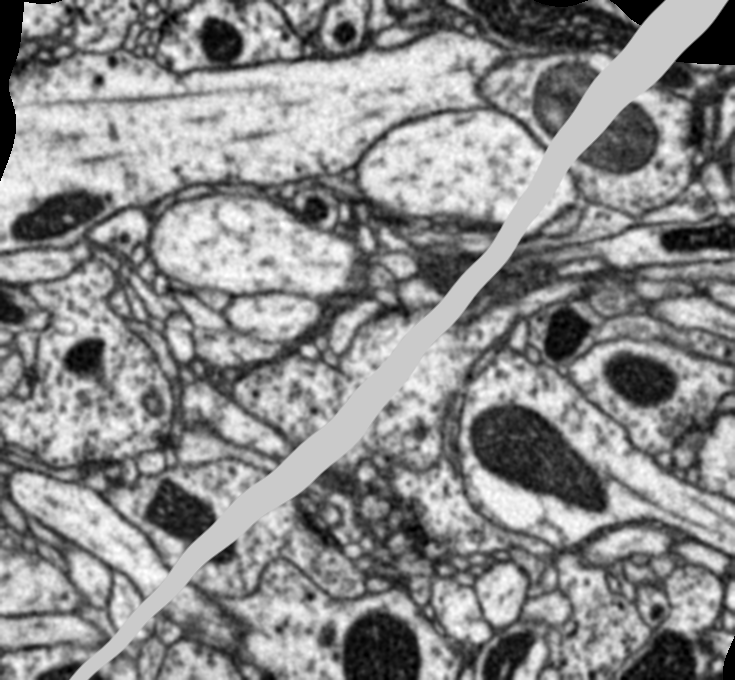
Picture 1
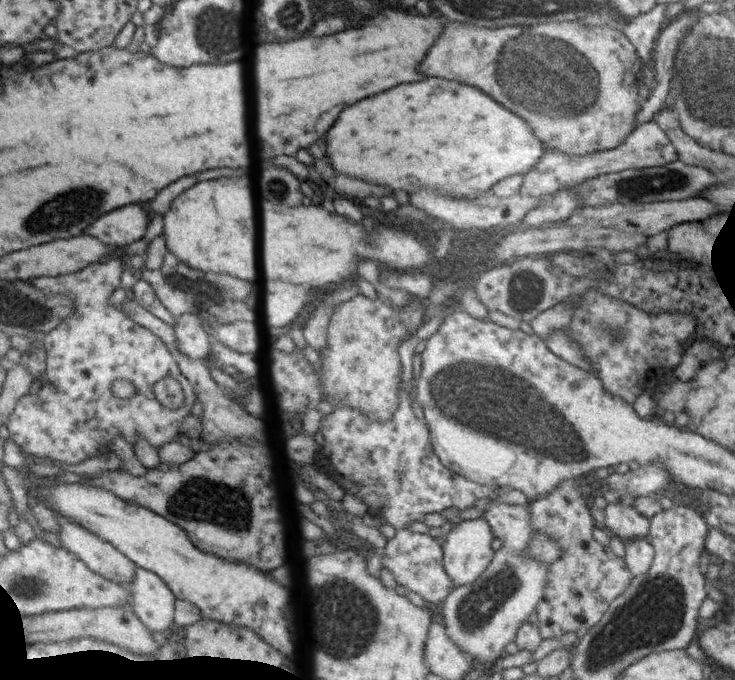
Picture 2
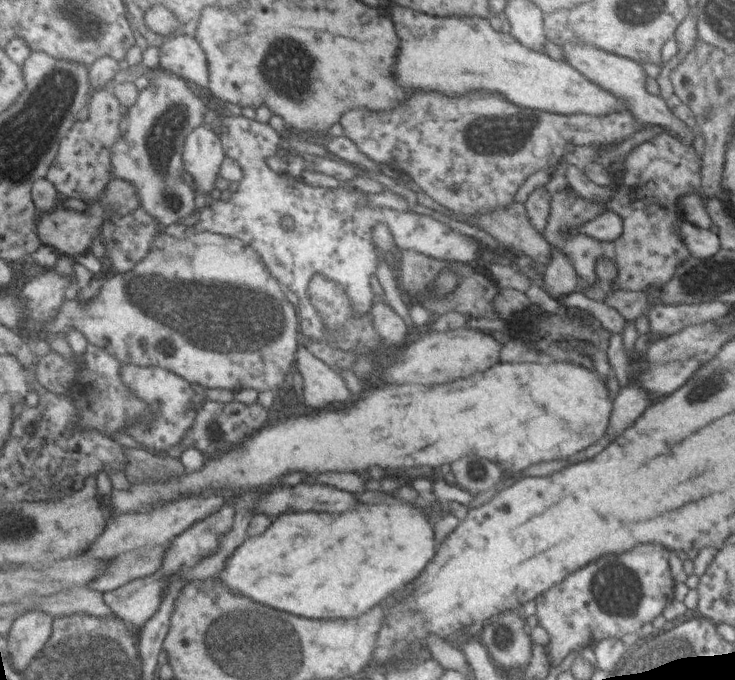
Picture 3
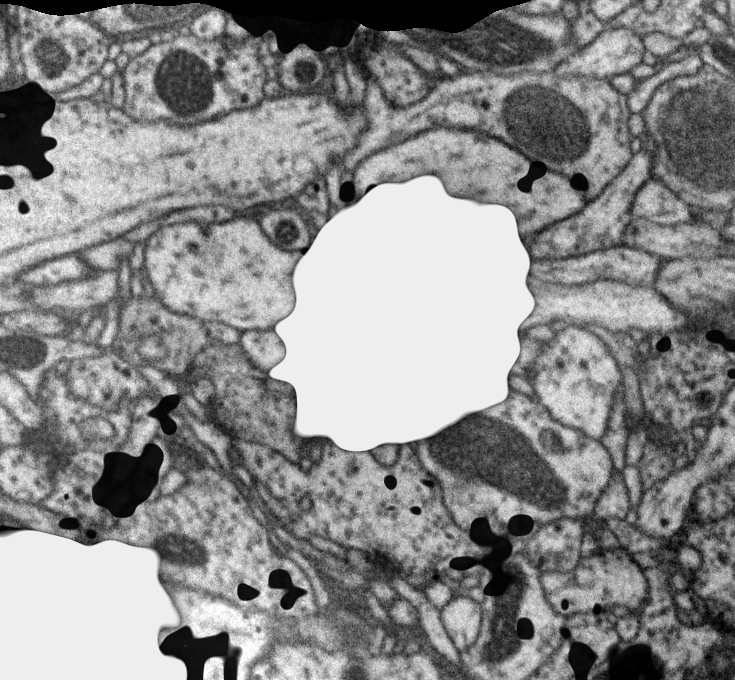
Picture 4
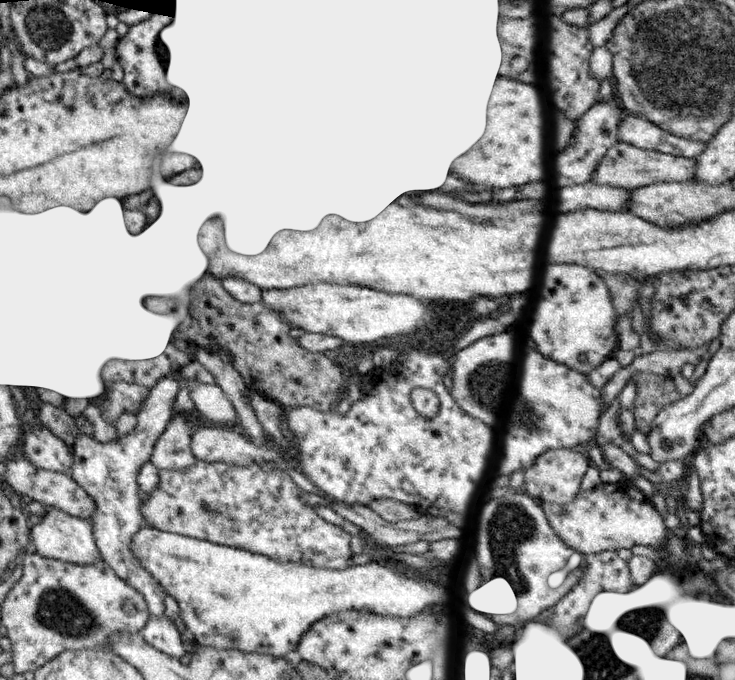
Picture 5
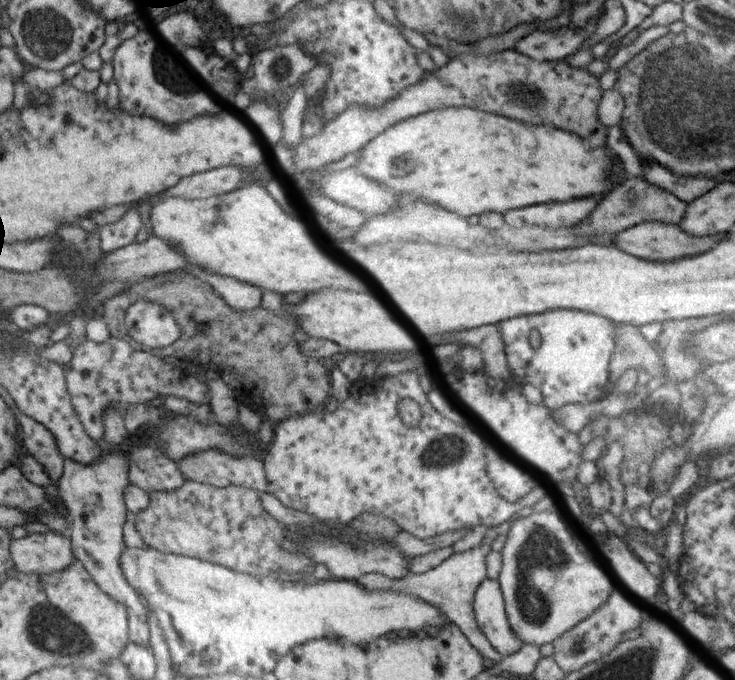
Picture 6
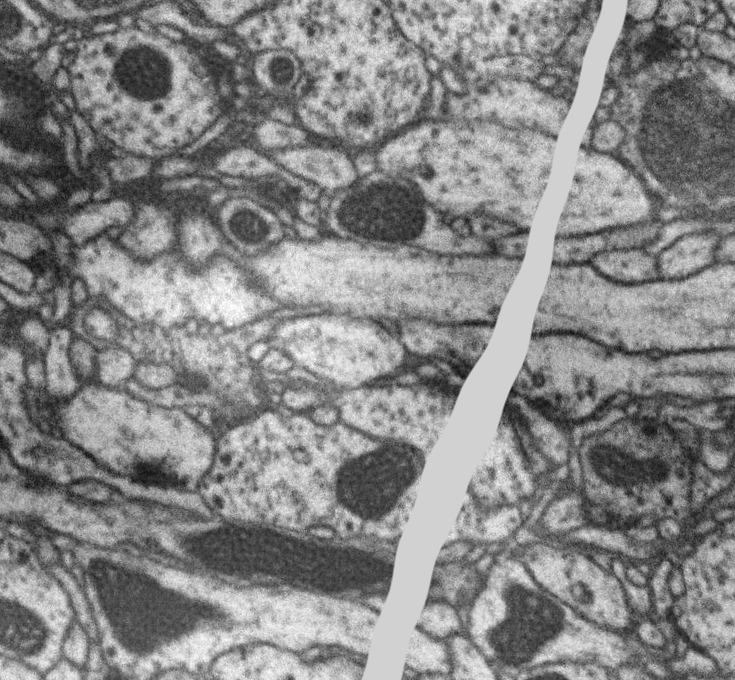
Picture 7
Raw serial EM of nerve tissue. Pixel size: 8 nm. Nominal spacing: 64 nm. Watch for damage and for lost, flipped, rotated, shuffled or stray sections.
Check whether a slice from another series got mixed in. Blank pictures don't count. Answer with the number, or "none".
none

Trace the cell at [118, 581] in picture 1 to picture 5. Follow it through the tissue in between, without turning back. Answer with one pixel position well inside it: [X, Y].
[160, 633]

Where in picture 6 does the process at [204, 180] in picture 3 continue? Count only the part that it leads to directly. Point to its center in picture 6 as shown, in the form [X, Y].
[489, 613]

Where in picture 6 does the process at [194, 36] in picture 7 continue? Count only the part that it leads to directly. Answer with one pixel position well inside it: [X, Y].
[178, 28]

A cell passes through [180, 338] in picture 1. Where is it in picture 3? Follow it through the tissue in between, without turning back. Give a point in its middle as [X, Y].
[559, 277]

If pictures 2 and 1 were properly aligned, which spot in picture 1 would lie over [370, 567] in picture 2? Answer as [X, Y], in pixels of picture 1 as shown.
[414, 611]

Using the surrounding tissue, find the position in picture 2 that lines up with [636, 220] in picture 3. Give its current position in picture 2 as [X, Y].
[92, 385]

